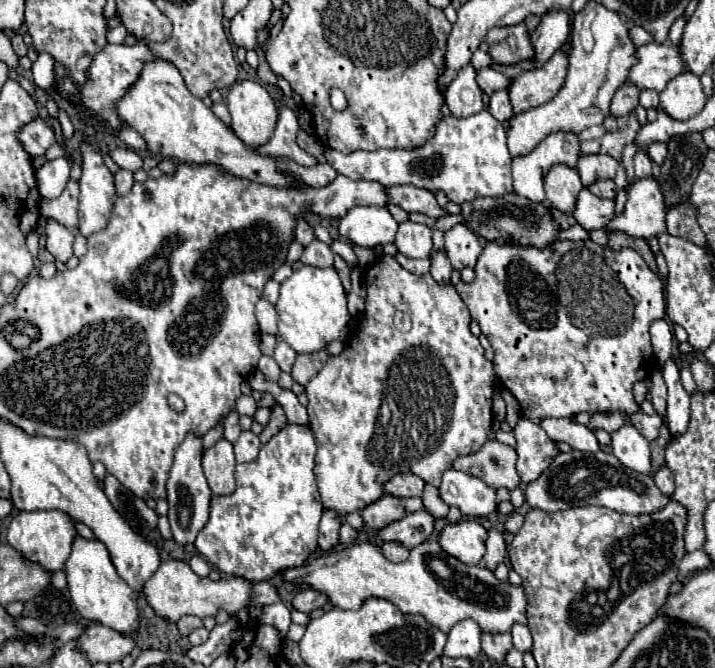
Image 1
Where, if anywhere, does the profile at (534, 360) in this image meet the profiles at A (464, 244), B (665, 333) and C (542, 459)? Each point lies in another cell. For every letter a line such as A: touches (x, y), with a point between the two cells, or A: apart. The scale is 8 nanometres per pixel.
A: touches (479, 256)
B: touches (651, 342)
C: touches (531, 420)

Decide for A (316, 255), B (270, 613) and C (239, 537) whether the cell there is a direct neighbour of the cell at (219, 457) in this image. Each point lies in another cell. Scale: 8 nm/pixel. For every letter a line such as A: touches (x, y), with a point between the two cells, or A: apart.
A: apart
B: apart
C: touches (234, 484)

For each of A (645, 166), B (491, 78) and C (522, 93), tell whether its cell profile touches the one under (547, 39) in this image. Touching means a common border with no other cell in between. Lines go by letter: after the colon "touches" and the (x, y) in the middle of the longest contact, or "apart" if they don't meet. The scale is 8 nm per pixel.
A: apart
B: apart
C: touches (548, 59)

